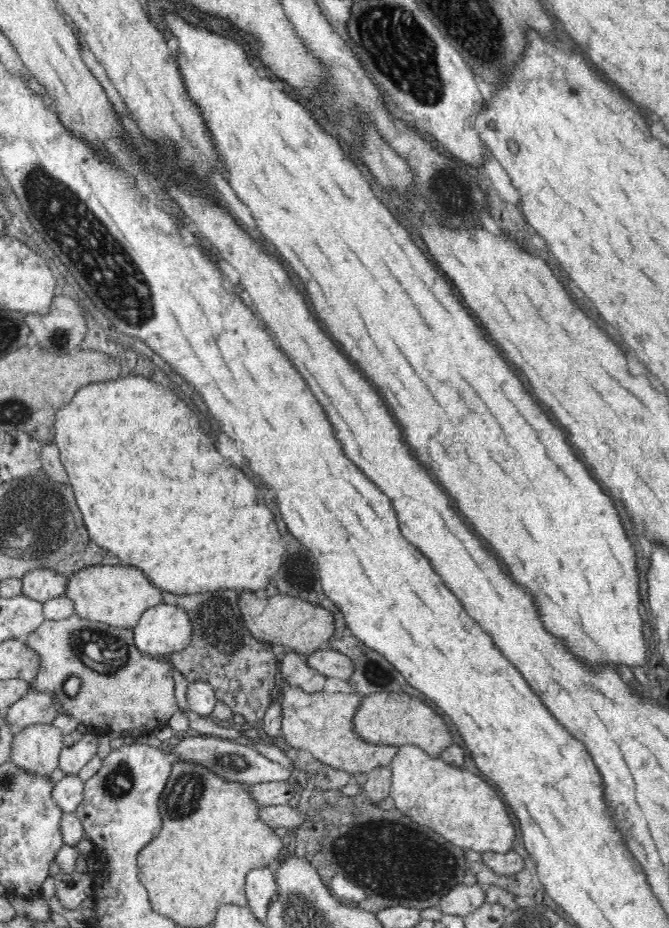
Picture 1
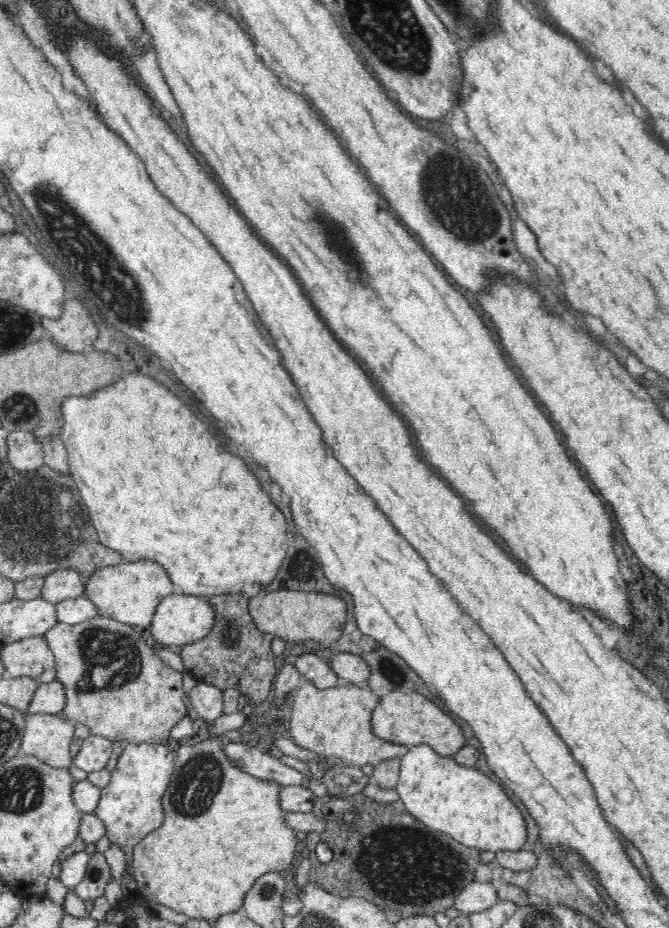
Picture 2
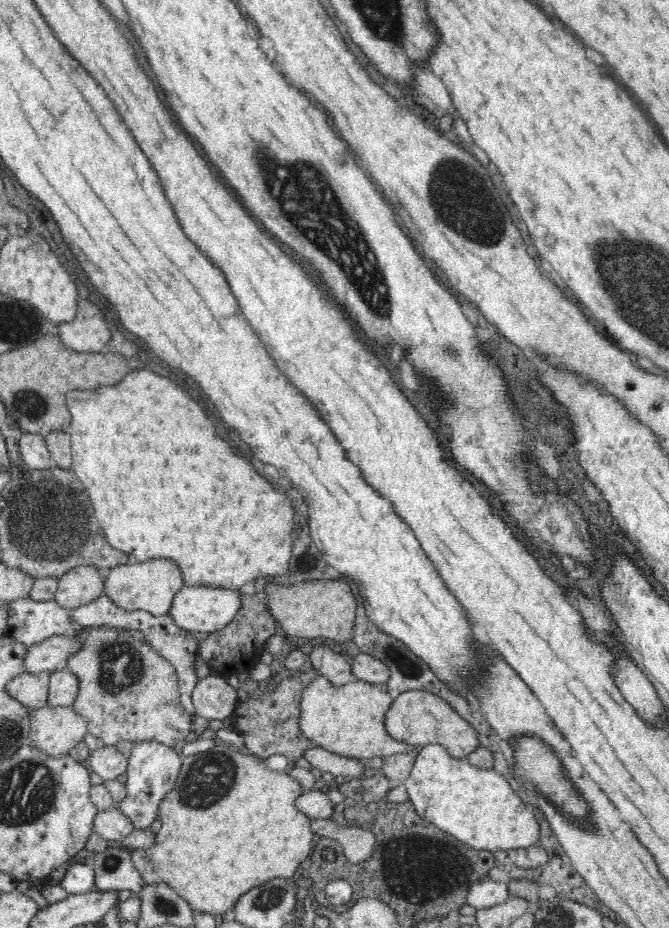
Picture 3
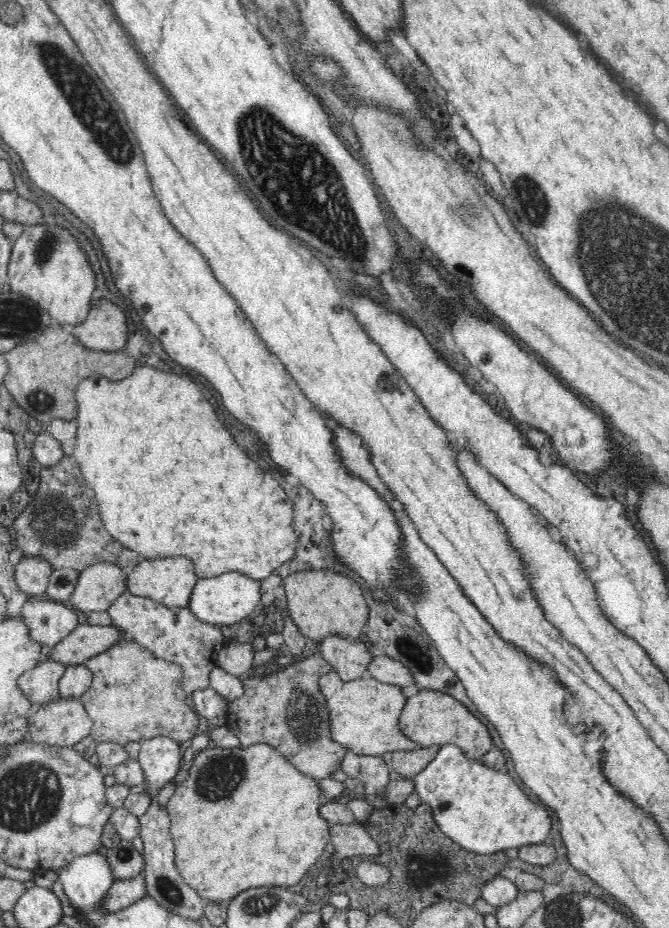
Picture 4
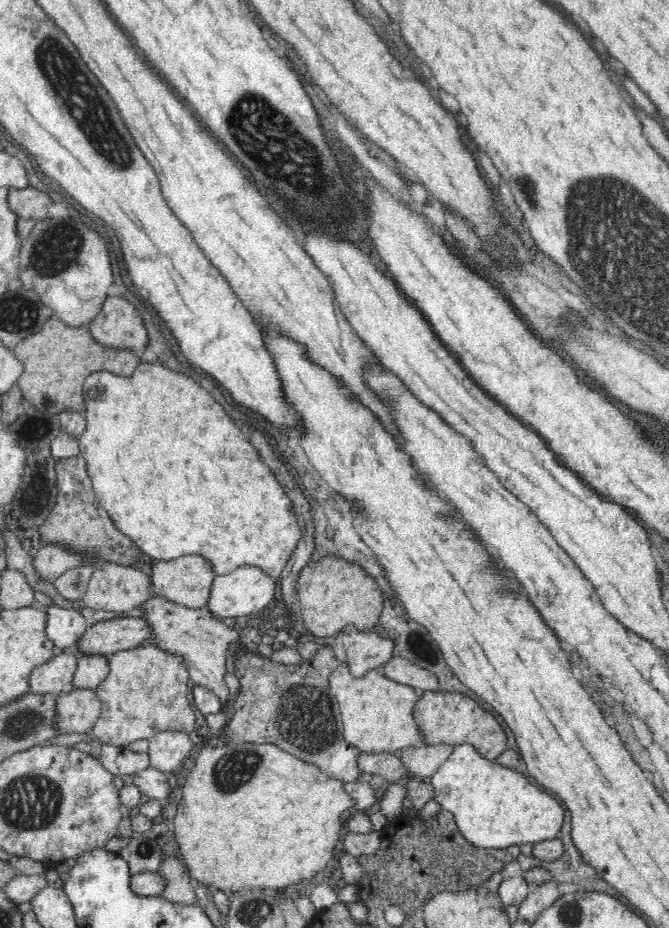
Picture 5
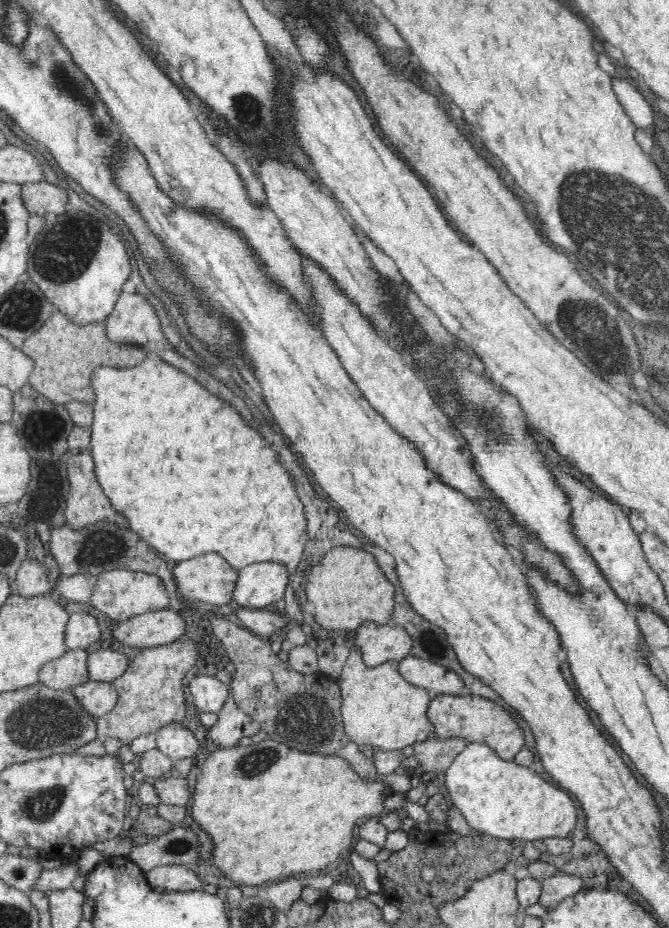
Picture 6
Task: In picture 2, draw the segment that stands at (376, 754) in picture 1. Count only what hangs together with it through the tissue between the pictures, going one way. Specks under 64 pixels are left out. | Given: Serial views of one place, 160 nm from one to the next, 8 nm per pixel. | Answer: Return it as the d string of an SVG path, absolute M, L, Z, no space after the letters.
M302 680L296 690L289 720L289 735L296 745L311 750L330 762L339 759L346 765L362 768L376 766L388 759L402 759L408 747L382 741L370 729L369 715L372 714L380 697L368 686L340 683L327 689L318 689L314 681Z

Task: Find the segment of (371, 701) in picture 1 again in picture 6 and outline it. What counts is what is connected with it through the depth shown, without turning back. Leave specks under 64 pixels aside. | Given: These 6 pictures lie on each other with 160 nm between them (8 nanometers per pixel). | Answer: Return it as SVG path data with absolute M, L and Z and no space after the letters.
M433 694L425 711L428 722L433 726L438 739L463 738L470 743L482 742L488 745L498 758L514 761L526 744L521 722L510 711L497 701L491 701L474 694Z

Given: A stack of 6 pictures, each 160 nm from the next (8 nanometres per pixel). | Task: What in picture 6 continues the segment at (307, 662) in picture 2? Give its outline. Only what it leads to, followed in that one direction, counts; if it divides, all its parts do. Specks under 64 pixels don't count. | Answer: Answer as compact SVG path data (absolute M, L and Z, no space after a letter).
M368 622L362 624L354 630L357 632L355 636L355 645L362 653L362 661L372 668L386 661L398 662L404 657L409 656L412 649L412 637L406 633L406 629L402 625L389 623L386 625L378 625Z

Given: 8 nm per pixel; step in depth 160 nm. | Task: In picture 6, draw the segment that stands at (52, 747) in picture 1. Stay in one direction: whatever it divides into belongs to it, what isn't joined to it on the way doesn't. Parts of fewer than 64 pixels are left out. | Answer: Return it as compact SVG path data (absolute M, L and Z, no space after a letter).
M89 680L72 689L73 698L81 710L96 719L108 714L116 703L116 692L111 688L111 682Z

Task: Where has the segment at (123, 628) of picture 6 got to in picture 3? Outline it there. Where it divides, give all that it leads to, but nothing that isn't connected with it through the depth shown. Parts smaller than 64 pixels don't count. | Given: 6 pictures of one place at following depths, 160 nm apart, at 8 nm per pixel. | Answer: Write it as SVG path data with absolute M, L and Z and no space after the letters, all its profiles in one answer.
M77 631L72 635L54 635L38 644L26 647L26 654L22 660L22 667L24 672L39 673L46 672L53 673L65 668L65 658L79 647L79 638L75 636Z

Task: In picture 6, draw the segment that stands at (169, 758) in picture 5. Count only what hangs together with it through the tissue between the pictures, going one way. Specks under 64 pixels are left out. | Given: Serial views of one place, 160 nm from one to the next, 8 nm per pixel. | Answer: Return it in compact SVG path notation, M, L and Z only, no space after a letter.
M166 726L156 736L157 749L173 763L192 757L199 748L195 732L180 726Z

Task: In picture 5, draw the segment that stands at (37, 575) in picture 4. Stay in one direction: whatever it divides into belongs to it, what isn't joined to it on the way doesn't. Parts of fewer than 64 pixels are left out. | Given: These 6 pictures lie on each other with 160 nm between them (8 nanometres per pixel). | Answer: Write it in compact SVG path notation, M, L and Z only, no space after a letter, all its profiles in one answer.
M60 545L43 546L33 558L33 566L37 574L51 583L66 570L84 565L83 556L64 550Z

